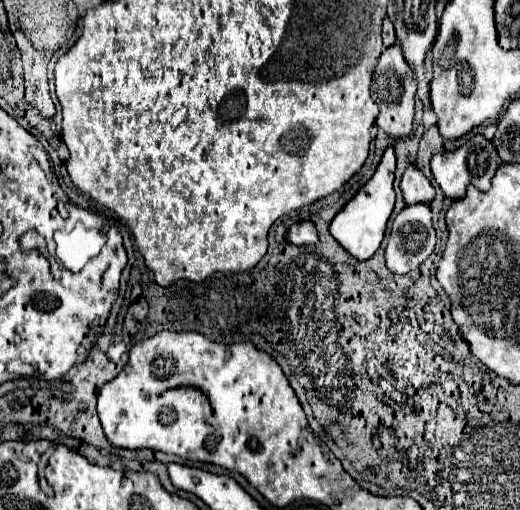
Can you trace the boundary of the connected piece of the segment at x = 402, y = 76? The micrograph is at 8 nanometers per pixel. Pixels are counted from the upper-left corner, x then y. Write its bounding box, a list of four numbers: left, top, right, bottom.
[370,46,416,138]

